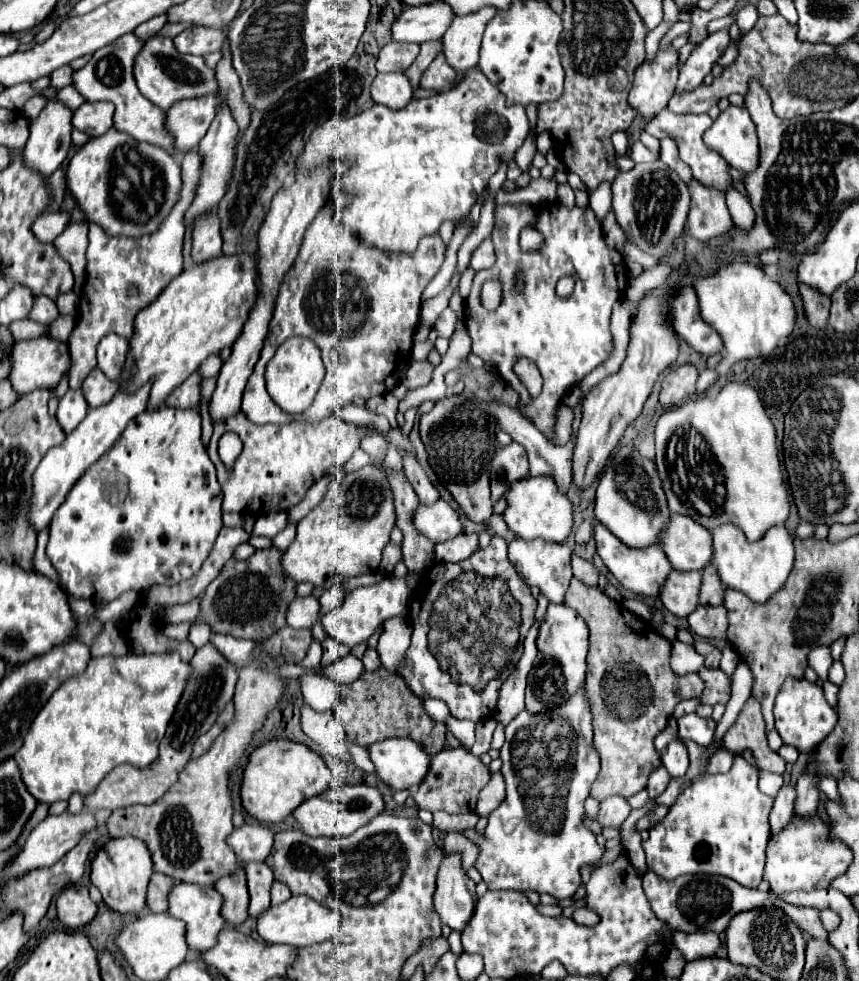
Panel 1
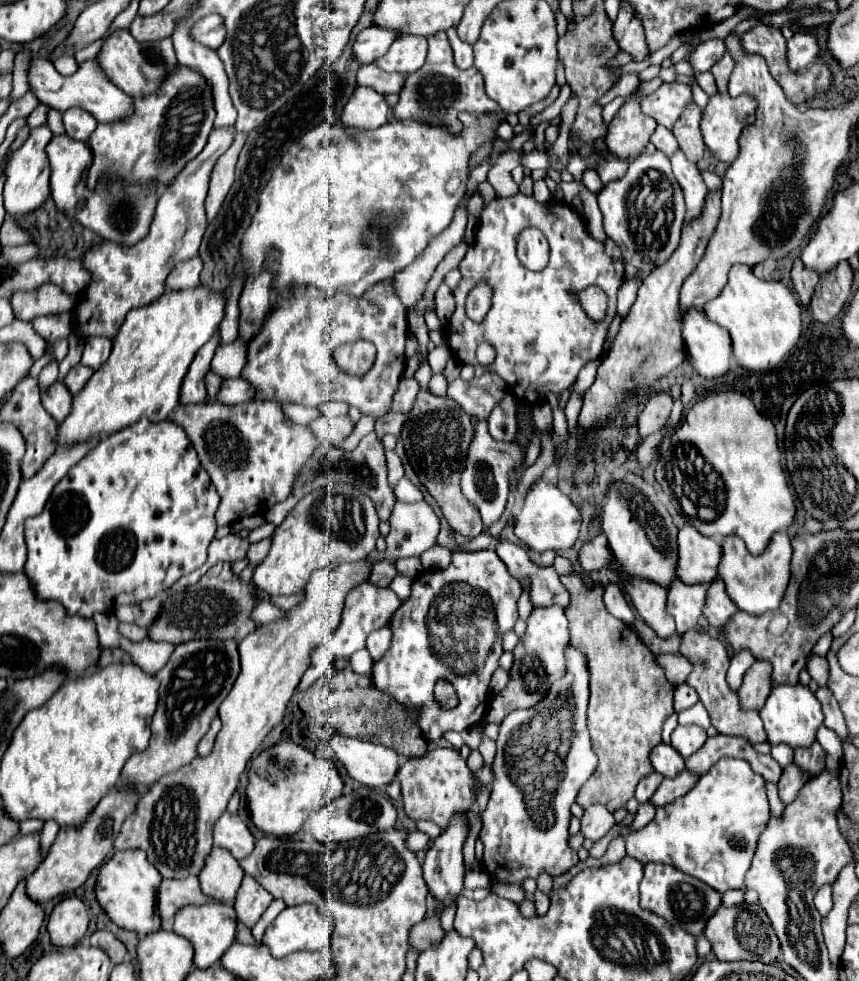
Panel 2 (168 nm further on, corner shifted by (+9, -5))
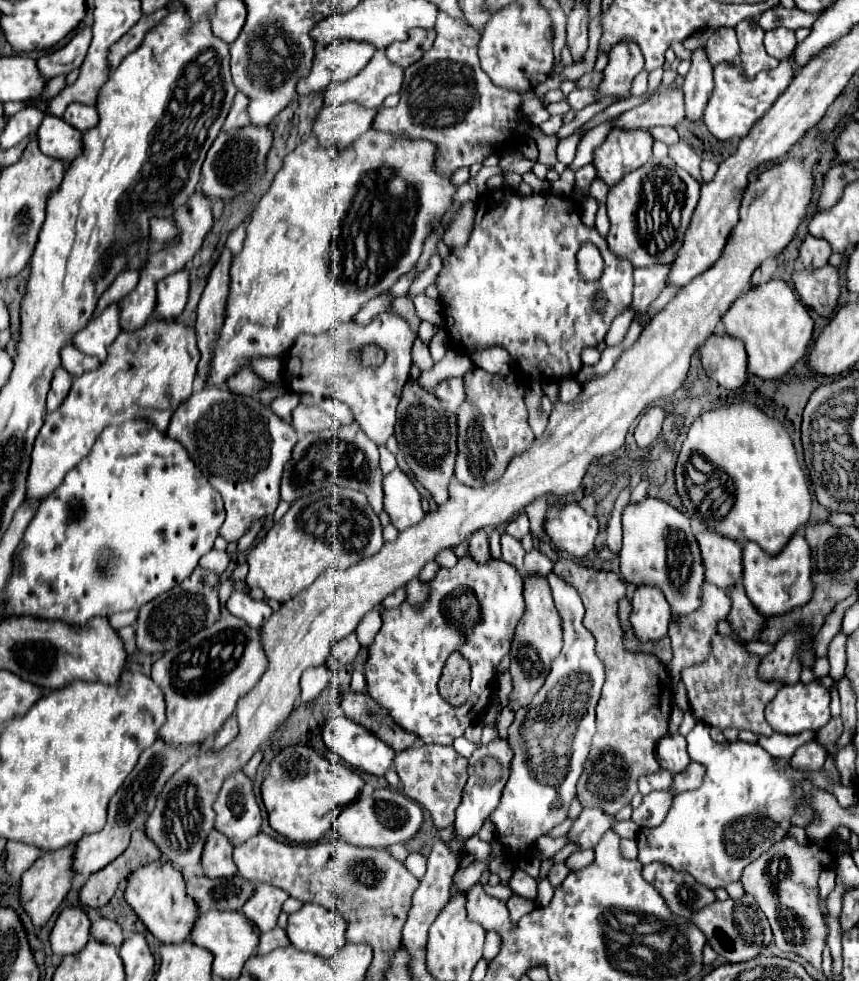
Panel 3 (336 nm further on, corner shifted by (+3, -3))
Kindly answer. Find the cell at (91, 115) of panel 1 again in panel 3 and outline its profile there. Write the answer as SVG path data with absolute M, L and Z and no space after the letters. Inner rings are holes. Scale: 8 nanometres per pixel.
M75 101L75 103L67 105L67 111L65 111L63 119L69 125L73 125L75 129L79 129L81 133L85 133L99 123L99 113L97 113L95 105L85 105L85 103Z

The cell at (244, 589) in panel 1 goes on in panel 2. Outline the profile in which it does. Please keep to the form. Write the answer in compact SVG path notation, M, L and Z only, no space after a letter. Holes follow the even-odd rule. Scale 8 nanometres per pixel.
M217 563L195 585L163 599L157 619L149 625L151 641L167 641L173 645L191 639L245 639L257 625L251 621L251 609L257 605L253 583L243 583L231 575L229 563Z

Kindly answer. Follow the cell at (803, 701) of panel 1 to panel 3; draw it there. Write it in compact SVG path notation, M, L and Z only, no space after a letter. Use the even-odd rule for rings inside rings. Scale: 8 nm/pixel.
M817 681L805 685L805 683L795 683L795 685L783 685L773 701L765 709L765 719L767 723L777 731L785 735L797 735L803 731L817 731L827 721L831 719L829 715L829 689L819 685Z

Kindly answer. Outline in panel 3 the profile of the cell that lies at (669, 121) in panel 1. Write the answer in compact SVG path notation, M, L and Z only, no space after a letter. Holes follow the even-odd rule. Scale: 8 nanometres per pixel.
M703 49L693 51L691 69L683 81L685 91L685 113L687 119L697 123L703 119L705 107L709 103L709 95L713 91L713 65L709 63Z

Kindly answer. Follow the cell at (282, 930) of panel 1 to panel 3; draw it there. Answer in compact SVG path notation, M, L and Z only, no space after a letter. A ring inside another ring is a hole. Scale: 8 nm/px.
M305 903L299 911L291 913L285 931L295 949L321 957L333 957L333 953L345 945L345 919L337 911L329 911L317 903Z

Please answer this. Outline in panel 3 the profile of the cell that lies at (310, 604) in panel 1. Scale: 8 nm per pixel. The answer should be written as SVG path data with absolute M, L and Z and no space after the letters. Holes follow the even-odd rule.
M233 591L227 601L227 609L231 615L243 619L251 627L261 627L273 613L267 601L255 601L245 591Z

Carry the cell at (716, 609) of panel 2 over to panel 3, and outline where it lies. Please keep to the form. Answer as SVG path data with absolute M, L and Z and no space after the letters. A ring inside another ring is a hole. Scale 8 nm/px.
M737 583L731 593L731 611L727 615L727 621L733 629L733 633L737 637L741 637L743 641L757 641L757 633L763 625L763 615L753 607L753 603L749 601L749 597L745 595L745 589L741 583Z

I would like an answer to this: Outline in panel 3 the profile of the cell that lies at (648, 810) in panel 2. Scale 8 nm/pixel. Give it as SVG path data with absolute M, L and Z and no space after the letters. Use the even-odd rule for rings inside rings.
M615 821L613 823L613 831L619 833L619 837L627 837L627 839L635 839L639 825L633 821Z

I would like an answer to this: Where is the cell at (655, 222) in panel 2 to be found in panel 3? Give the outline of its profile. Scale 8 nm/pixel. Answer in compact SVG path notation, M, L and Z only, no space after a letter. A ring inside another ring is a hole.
M671 157L649 159L641 169L625 175L619 183L609 187L609 247L617 255L629 259L635 267L671 263L675 253L683 245L683 233L699 201L699 189L701 185L697 185L697 181L689 177L689 173L679 169Z

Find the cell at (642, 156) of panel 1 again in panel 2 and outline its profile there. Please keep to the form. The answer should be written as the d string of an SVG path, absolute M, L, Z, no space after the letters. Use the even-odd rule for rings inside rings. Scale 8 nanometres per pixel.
M607 155L607 159L597 167L597 175L601 177L603 187L605 187L609 181L615 181L615 179L619 179L621 175L625 175L627 167L629 167L627 161L617 159L615 155Z

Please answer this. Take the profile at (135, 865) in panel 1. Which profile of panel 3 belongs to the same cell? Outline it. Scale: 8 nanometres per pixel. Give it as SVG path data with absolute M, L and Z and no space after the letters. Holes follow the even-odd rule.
M153 861L149 865L137 867L127 879L125 901L135 911L135 915L143 921L143 925L153 933L153 937L157 937L161 943L185 941L197 919L197 907L193 905L193 901L189 901L189 897L185 897L185 883L181 871L169 863ZM175 901L179 901L179 917L175 917L173 913Z

